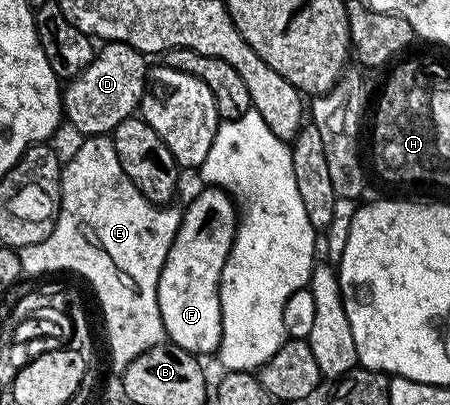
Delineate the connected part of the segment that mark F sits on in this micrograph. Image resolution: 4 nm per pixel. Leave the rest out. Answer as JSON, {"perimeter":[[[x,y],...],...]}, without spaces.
{"perimeter":[[[206,186],[190,200],[187,208],[181,209],[182,224],[178,227],[176,238],[168,250],[168,258],[164,262],[164,270],[160,270],[158,283],[158,305],[160,318],[164,322],[169,343],[180,346],[195,354],[202,352],[217,353],[222,323],[220,322],[220,278],[224,270],[224,262],[228,262],[228,254],[232,250],[234,236],[238,232],[239,211],[227,192],[220,188]]]}

